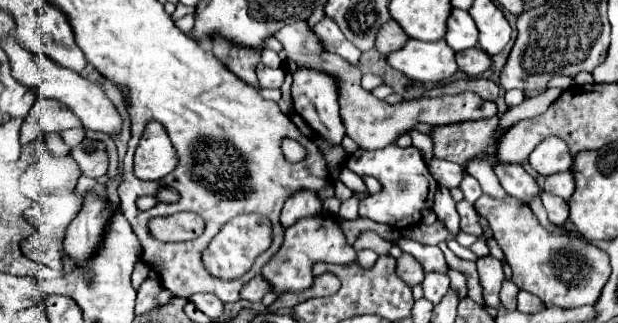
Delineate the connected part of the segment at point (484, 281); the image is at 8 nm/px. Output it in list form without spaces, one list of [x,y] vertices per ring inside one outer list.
[[[487,255],[477,259],[477,273],[479,273],[479,283],[483,287],[483,299],[487,305],[497,307],[499,305],[499,289],[503,283],[503,269],[501,261]]]

